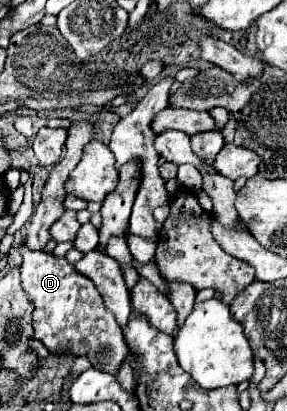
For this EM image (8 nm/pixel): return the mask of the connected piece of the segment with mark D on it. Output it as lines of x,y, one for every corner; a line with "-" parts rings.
22,247
20,253
24,257
20,267
22,287
34,303
34,337
54,355
80,357
92,353
92,357
88,357
92,367
116,377
122,359
128,355
128,345
114,315
106,311
104,299
94,283
76,273
64,257
54,257
44,251
28,251
26,247

